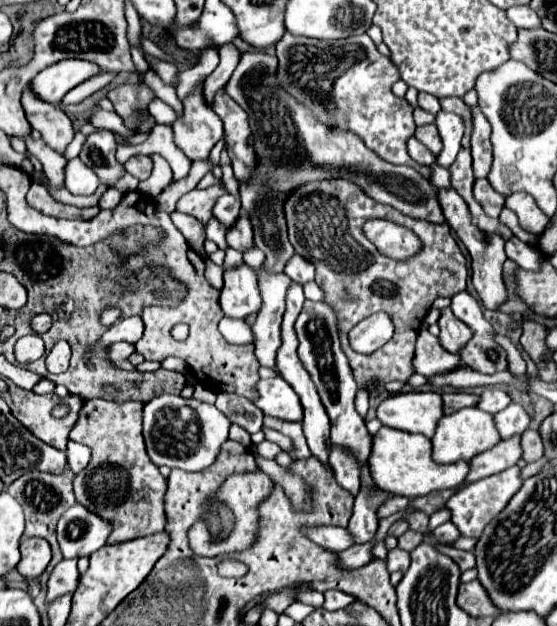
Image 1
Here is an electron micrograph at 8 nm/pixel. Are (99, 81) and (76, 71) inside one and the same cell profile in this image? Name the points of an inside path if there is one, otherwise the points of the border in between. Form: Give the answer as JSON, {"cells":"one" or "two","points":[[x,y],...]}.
{"cells":"two","points":[[61,104],[62,99],[69,93],[69,90],[103,72]]}

